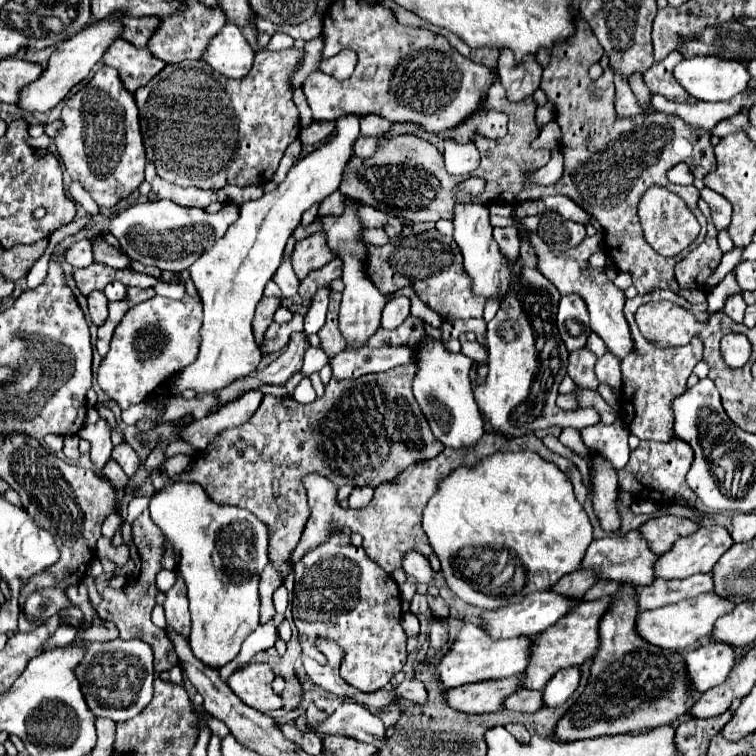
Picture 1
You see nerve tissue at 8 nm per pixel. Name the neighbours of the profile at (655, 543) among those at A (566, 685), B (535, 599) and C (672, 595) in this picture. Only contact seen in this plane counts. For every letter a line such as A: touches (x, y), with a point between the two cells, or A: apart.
A: apart
B: apart
C: apart

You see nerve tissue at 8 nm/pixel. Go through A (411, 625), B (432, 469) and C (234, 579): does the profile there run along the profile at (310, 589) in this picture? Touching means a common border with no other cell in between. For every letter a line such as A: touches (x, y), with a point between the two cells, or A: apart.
A: touches (402, 626)
B: touches (317, 545)
C: apart

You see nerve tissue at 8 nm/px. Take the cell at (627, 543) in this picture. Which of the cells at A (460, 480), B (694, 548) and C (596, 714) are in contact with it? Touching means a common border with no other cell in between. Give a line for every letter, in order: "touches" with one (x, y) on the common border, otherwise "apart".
A: touches (584, 554)
B: touches (653, 567)
C: touches (629, 584)

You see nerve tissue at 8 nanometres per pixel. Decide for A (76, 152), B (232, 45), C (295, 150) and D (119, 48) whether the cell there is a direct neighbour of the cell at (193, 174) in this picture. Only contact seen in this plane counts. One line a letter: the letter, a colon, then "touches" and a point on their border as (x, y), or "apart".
A: touches (140, 128)
B: touches (226, 76)
C: touches (282, 156)
D: touches (150, 80)

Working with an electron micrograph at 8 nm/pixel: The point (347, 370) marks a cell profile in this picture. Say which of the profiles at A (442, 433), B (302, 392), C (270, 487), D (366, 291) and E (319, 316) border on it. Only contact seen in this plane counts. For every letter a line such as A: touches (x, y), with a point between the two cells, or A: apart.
A: touches (414, 354)
B: apart
C: touches (371, 372)
D: touches (356, 349)
E: apart

